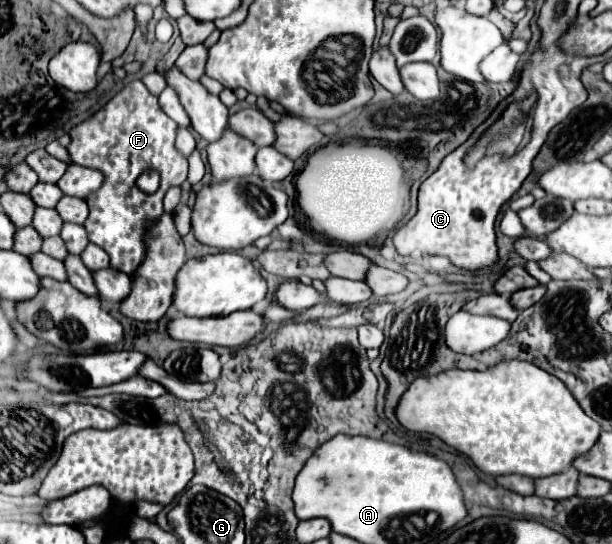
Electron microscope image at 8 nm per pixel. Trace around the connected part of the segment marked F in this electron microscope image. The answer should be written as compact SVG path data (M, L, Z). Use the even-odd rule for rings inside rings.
M139 80L125 84L123 90L117 92L101 110L97 110L91 118L83 120L81 124L69 130L69 136L71 136L71 144L67 146L69 158L79 166L101 170L105 178L101 184L101 190L95 190L93 194L85 198L89 206L89 216L83 228L87 230L89 242L101 246L109 254L109 260L111 260L109 266L125 274L133 274L133 270L137 270L137 266L141 264L141 258L145 256L145 240L143 240L145 228L149 220L155 220L163 214L165 192L173 186L181 186L187 180L187 160L175 148L175 132L177 132L177 124L161 110L157 96L149 94L149 90L145 90L143 82ZM145 170L157 170L161 174L161 186L155 194L145 194L135 186L135 180Z

